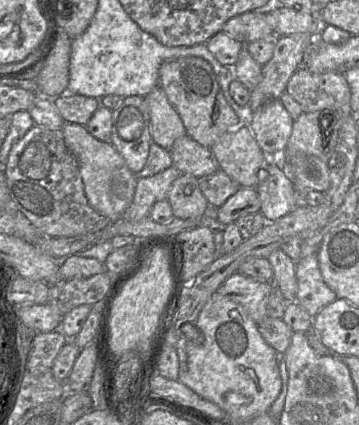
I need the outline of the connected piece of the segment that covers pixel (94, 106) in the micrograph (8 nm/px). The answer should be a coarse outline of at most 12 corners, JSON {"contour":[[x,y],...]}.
{"contour":[[74,93],[52,100],[65,122],[87,125],[100,99]]}

